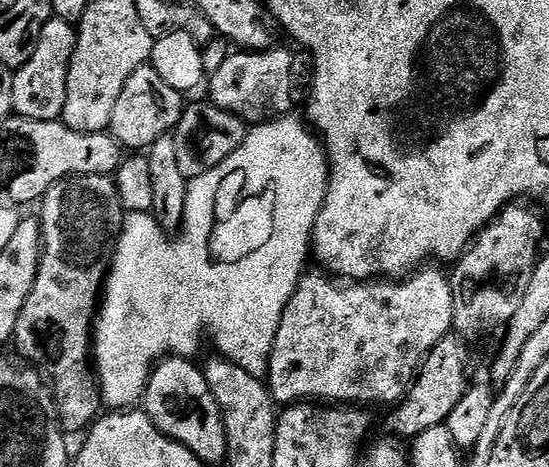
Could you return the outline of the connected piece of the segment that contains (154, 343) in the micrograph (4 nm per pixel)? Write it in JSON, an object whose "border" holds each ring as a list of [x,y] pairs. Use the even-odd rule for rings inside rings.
{"border":[[[288,114],[280,116],[277,120],[254,125],[239,148],[233,150],[233,154],[229,154],[215,169],[209,169],[207,173],[190,181],[185,198],[183,226],[174,238],[169,238],[168,233],[163,231],[151,212],[132,212],[124,219],[123,233],[119,235],[119,245],[115,247],[115,256],[111,260],[111,270],[107,273],[105,291],[101,296],[101,307],[93,325],[93,364],[97,369],[102,403],[108,409],[127,410],[138,405],[142,401],[144,392],[147,391],[151,370],[156,363],[168,356],[198,357],[199,347],[203,344],[203,335],[211,339],[211,344],[215,347],[214,351],[224,360],[231,360],[237,366],[241,366],[241,370],[249,370],[249,374],[260,378],[266,377],[273,342],[277,338],[277,326],[281,326],[285,306],[289,306],[289,298],[293,298],[299,280],[305,274],[303,263],[306,262],[307,256],[309,260],[309,249],[312,247],[311,231],[315,229],[317,214],[321,214],[321,206],[327,197],[329,175],[327,150],[323,147],[322,139],[302,119],[300,120],[295,114]]]}

